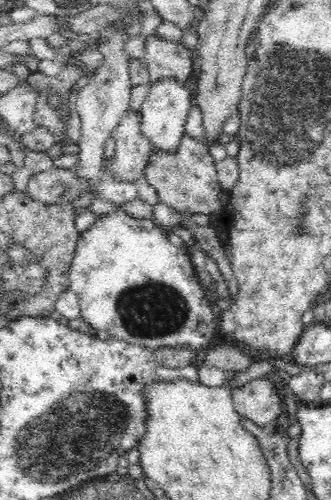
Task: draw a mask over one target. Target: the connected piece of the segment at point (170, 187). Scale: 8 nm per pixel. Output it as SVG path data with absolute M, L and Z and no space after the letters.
M184 135L178 153L152 153L146 167L145 179L158 190L159 201L176 209L186 216L219 216L224 192L218 177L213 148L198 139Z

